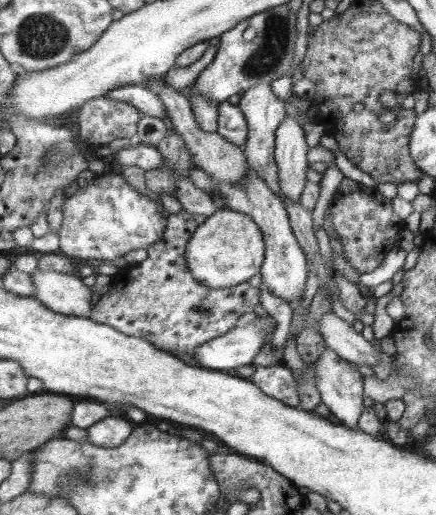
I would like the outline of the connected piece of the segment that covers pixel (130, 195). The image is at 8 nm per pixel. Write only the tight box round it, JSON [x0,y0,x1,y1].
[57,172,167,263]

